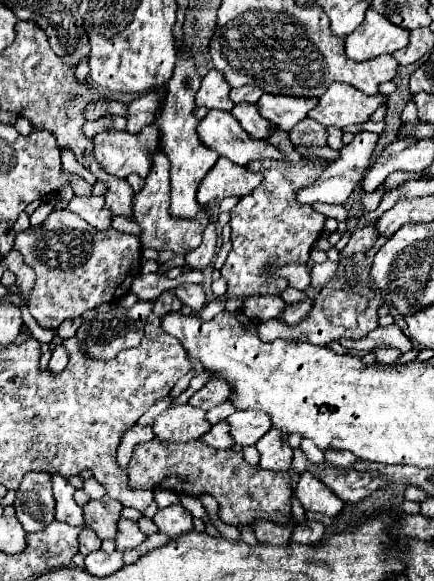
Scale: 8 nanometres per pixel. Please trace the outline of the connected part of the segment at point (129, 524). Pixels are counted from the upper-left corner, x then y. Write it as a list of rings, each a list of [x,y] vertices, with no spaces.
[[[119,520],[119,528],[117,528],[117,536],[115,536],[115,544],[117,550],[127,550],[127,548],[135,548],[139,546],[147,536],[139,530],[137,522],[133,520]]]

